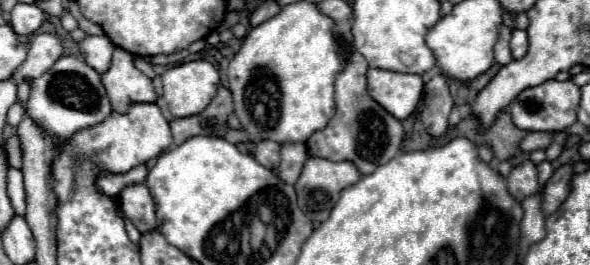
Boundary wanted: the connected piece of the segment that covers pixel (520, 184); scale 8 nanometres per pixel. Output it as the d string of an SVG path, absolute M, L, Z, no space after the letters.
M527 160L521 166L515 166L507 180L509 180L509 192L517 200L525 200L527 196L533 196L541 190L539 180L537 180L537 168L535 164L531 166L531 160Z

